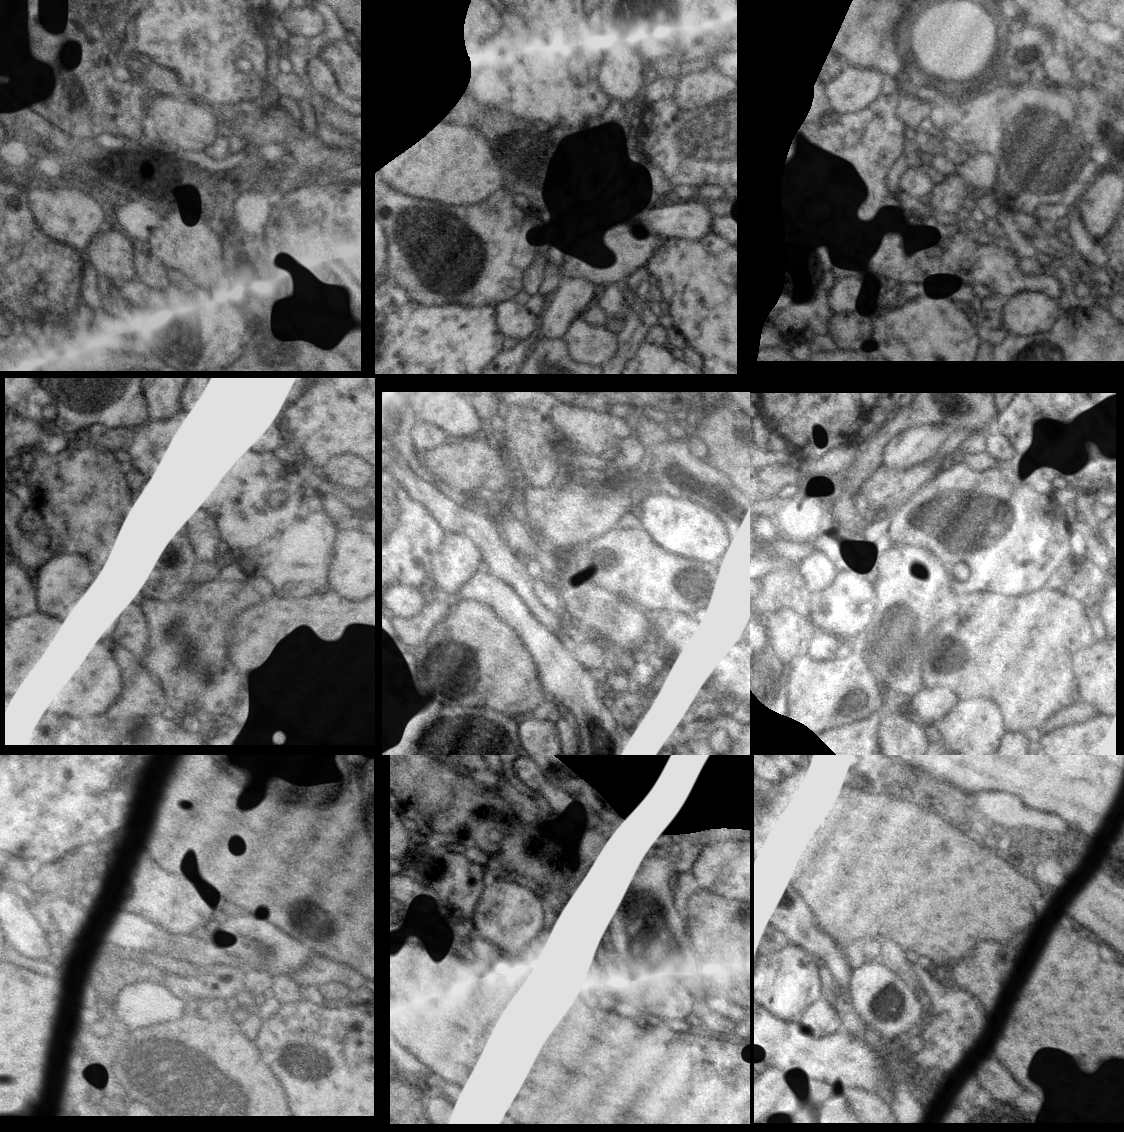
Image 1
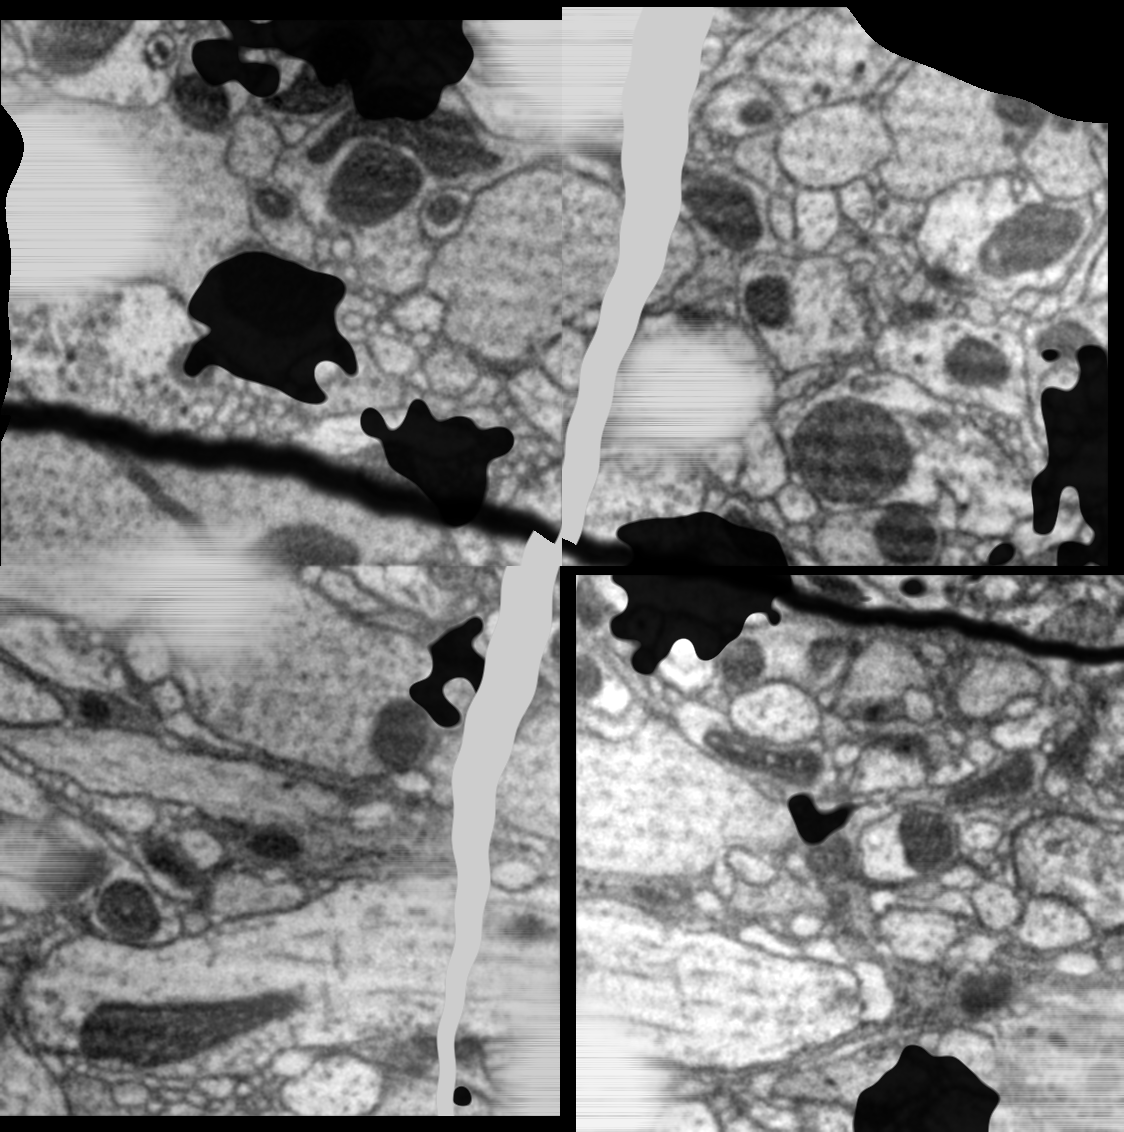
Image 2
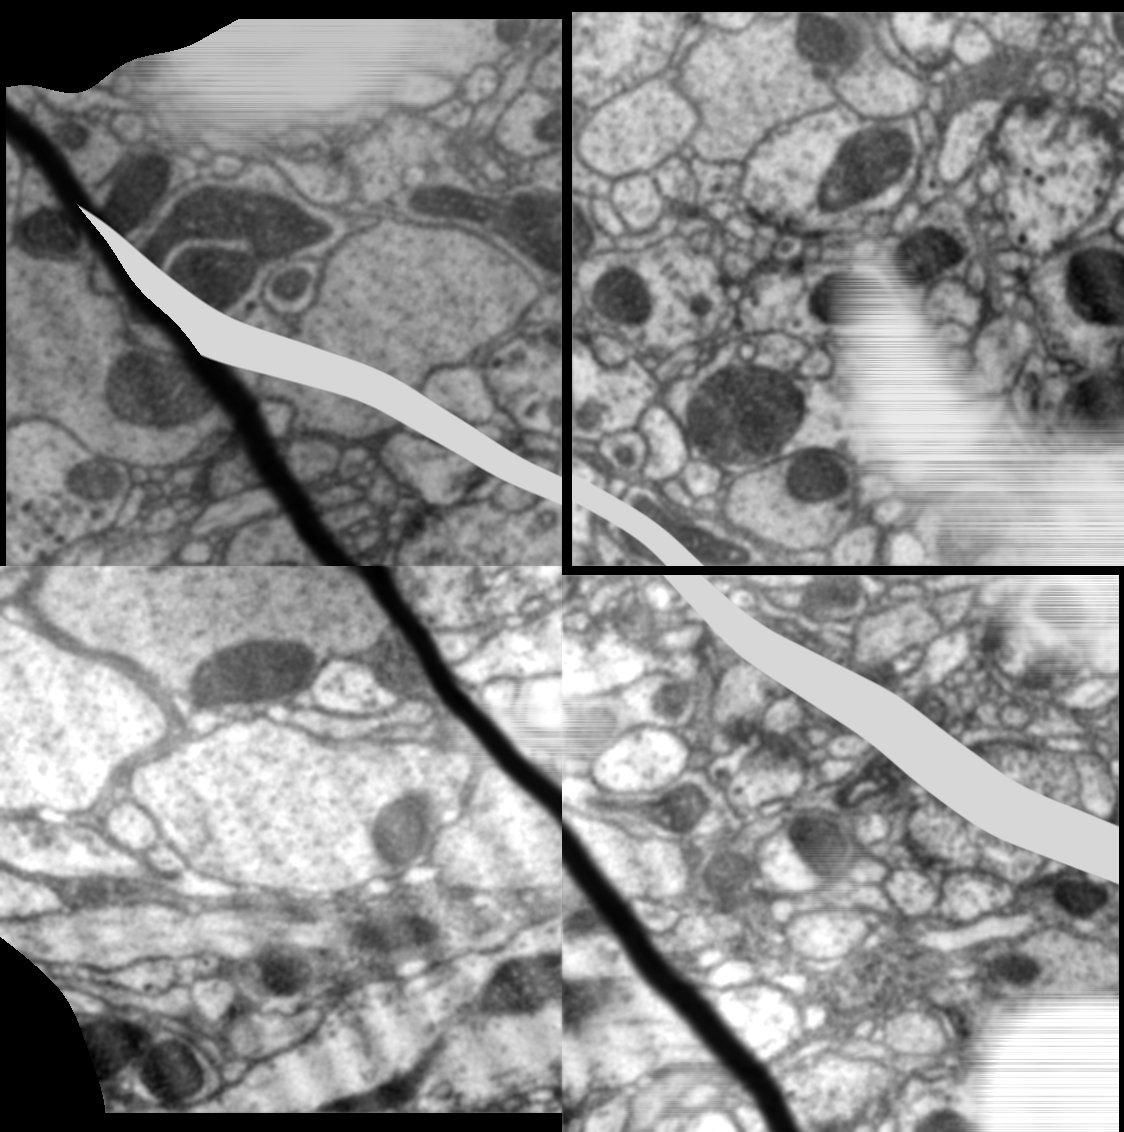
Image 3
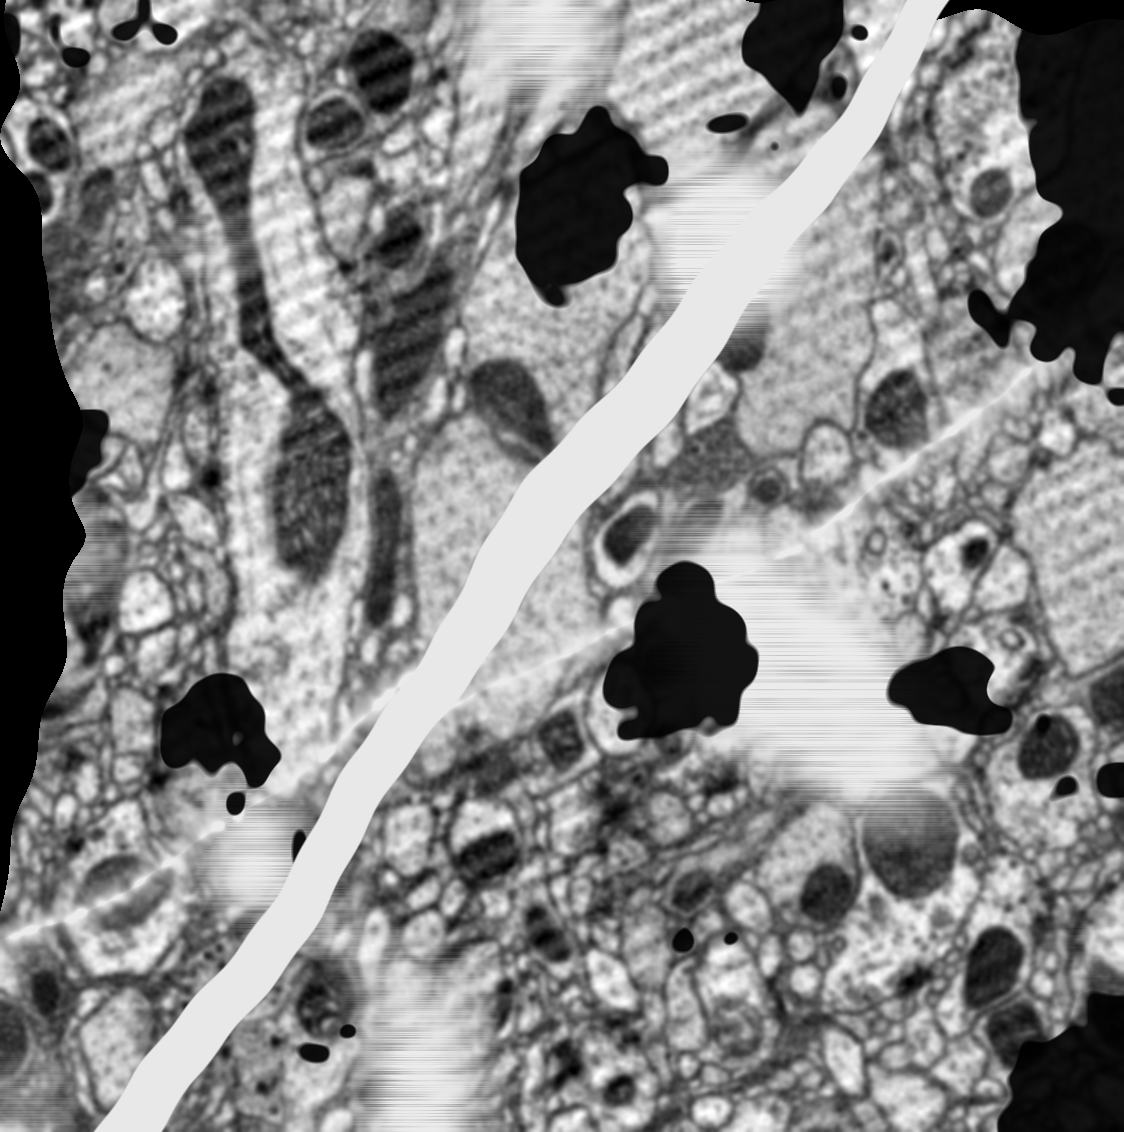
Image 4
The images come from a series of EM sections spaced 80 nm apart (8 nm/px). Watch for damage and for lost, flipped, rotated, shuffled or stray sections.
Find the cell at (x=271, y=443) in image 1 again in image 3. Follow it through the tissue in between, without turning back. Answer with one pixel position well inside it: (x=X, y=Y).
(x=627, y=450)

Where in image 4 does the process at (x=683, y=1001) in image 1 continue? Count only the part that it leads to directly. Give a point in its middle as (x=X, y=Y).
(x=197, y=520)

